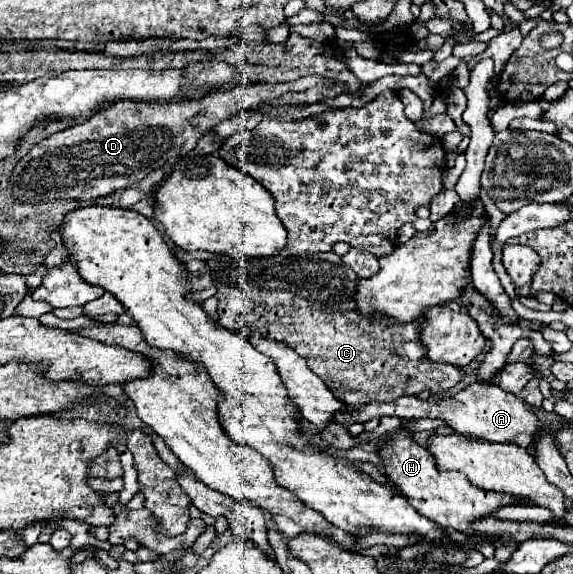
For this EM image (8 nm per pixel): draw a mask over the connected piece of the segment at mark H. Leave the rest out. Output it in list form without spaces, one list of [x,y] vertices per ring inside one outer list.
[[[398,432],[396,440],[388,442],[380,452],[388,478],[396,484],[396,488],[408,498],[408,502],[428,520],[440,524],[442,528],[454,528],[464,534],[478,534],[472,530],[472,522],[490,516],[502,506],[512,506],[516,500],[512,496],[500,496],[500,492],[484,492],[468,482],[468,478],[460,472],[440,472],[434,464],[432,454],[416,444],[412,438],[408,440],[406,432]]]

